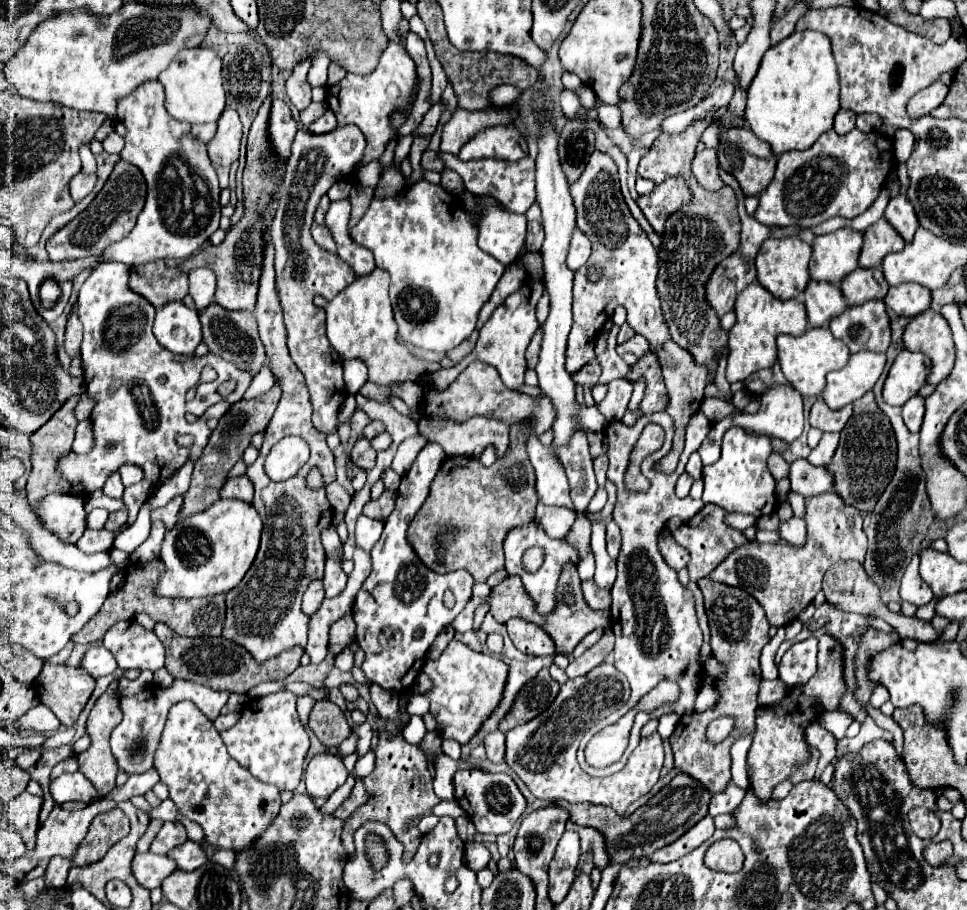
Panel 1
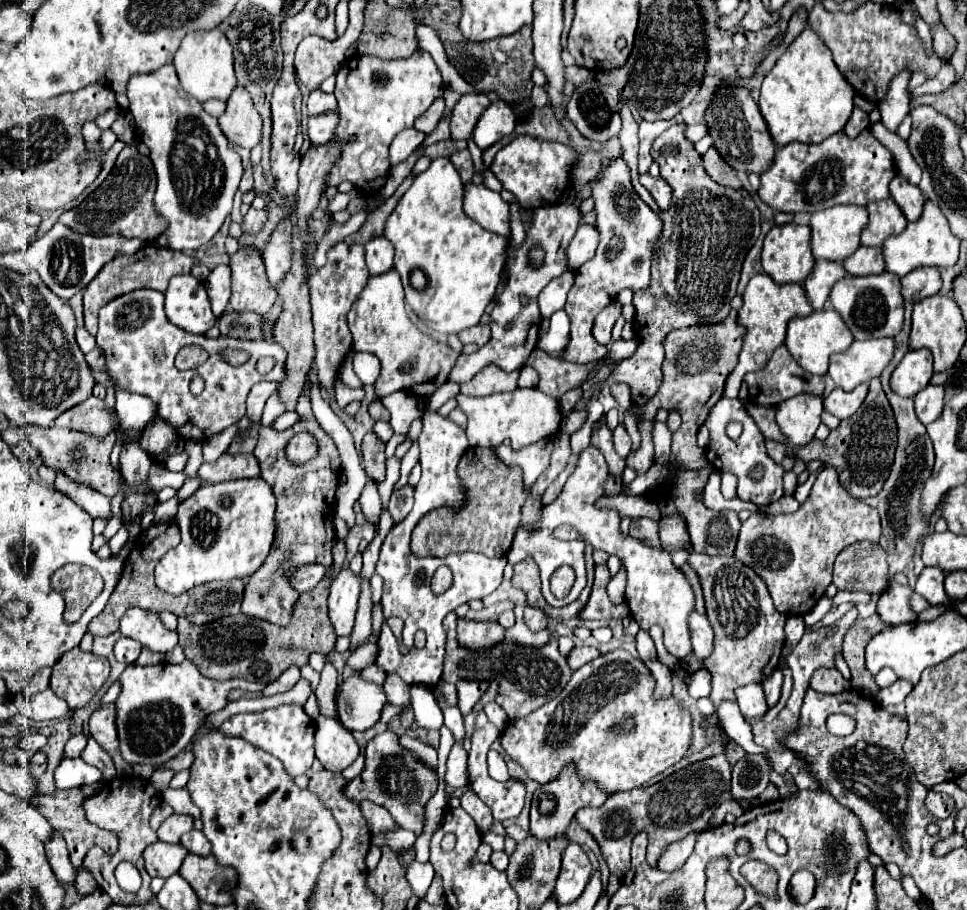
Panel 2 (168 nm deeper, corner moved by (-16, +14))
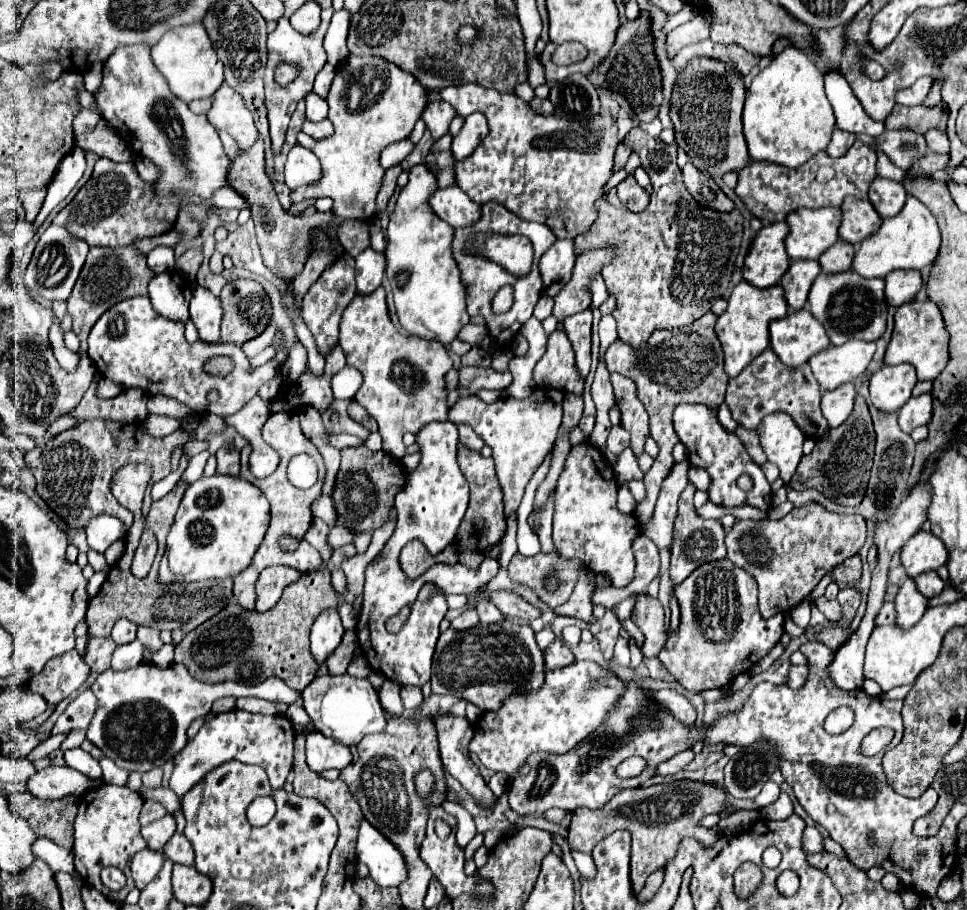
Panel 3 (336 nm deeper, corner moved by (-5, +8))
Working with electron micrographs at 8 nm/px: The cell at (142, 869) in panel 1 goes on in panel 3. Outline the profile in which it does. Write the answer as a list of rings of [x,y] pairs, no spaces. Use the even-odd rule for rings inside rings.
[[[149,848],[137,852],[131,860],[131,876],[135,880],[135,886],[143,890],[159,874],[163,862],[165,862],[163,852],[153,852]]]

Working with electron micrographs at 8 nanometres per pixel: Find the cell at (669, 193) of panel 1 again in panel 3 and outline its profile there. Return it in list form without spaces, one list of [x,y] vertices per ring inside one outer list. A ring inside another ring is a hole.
[[[627,176],[619,186],[617,186],[617,196],[619,200],[631,210],[631,212],[643,212],[649,204],[649,196],[645,190],[635,182],[633,176]]]

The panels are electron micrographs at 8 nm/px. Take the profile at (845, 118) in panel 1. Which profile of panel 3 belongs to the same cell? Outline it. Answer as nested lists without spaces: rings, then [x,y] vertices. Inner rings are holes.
[[[835,128],[833,130],[833,136],[831,136],[831,142],[825,148],[825,154],[831,156],[831,158],[839,158],[839,156],[843,156],[851,148],[853,142],[855,142],[855,134],[841,132],[839,128]]]

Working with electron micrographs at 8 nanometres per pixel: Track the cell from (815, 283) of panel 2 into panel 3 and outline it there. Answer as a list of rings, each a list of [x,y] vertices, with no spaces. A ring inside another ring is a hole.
[[[815,260],[791,262],[789,270],[783,274],[783,278],[779,282],[785,292],[789,310],[801,310],[805,306],[809,288],[819,272],[821,272],[821,266]]]

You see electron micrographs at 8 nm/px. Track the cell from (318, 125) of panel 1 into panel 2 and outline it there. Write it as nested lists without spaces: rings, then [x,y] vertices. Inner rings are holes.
[[[328,110],[328,112],[322,112],[318,116],[310,116],[308,118],[310,142],[316,144],[316,146],[328,142],[336,132],[338,122],[340,122],[340,112],[338,110]]]

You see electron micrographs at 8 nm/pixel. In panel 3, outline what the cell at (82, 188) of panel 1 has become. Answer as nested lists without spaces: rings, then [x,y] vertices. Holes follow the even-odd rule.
[[[79,110],[77,112],[79,116],[73,120],[73,130],[75,134],[85,134],[85,132],[91,132],[95,128],[95,124],[101,120],[101,116],[95,114],[95,110]]]

